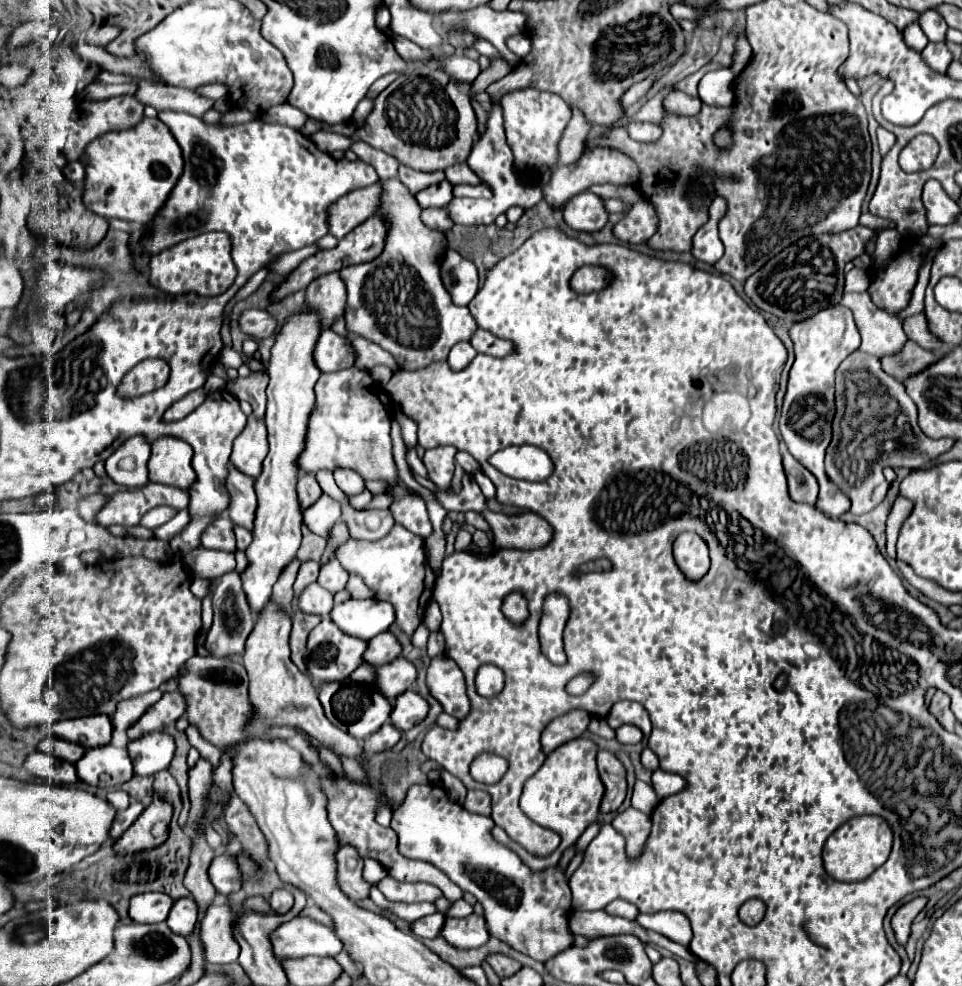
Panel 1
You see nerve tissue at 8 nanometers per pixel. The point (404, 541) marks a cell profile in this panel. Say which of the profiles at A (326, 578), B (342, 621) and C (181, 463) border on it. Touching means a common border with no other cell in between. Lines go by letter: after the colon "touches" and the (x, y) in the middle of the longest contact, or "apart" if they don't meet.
A: touches (342, 566)
B: touches (391, 604)
C: apart

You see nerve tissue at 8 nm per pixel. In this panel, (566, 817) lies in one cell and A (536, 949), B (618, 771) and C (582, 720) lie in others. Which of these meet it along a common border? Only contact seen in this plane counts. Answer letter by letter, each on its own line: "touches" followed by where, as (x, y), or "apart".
A: touches (518, 854)
B: touches (600, 778)
C: touches (562, 744)

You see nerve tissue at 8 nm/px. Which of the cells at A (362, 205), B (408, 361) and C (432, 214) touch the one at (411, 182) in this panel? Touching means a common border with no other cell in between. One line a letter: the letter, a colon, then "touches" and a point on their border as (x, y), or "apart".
A: apart
B: touches (405, 186)
C: apart

